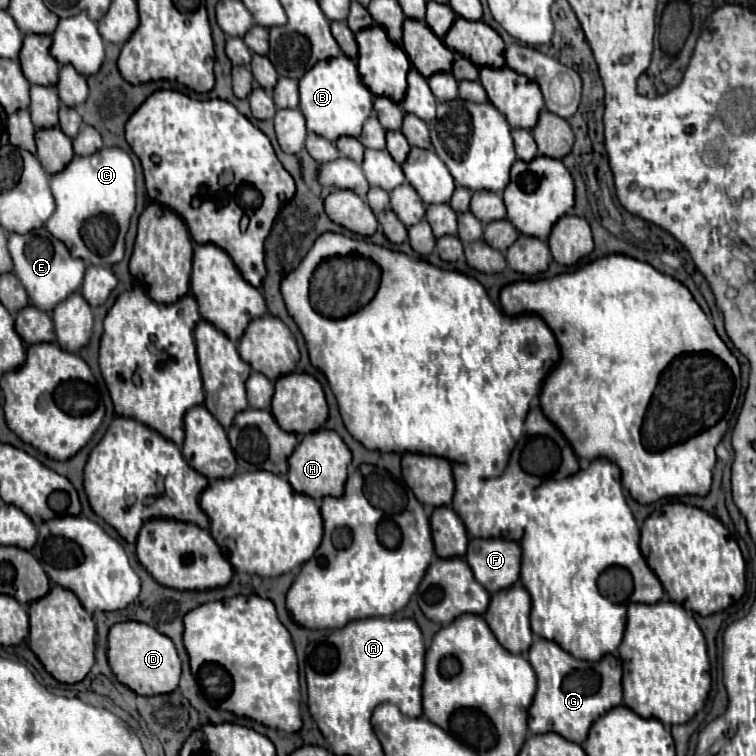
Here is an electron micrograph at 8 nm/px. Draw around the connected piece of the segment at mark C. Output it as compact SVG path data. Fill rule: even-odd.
M103 147L101 151L87 155L87 157L77 155L61 173L53 175L51 191L53 191L57 209L45 225L49 229L49 233L53 237L61 239L69 247L73 257L79 257L85 263L91 263L91 265L119 263L125 255L125 233L129 227L129 219L135 211L135 171L133 171L131 157L117 147L115 149ZM97 215L109 215L109 217L117 219L117 227L119 227L117 241L113 245L113 251L107 257L99 257L97 253L93 253L81 237L81 229L83 229L85 221L89 217L97 217Z

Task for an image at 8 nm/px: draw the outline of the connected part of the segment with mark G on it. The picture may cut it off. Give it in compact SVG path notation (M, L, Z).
M535 639L527 659L537 675L537 693L529 707L531 733L555 731L573 743L583 743L589 735L589 727L605 715L605 711L619 707L623 701L623 669L617 655L605 655L601 661L589 663L565 653L557 643Z

